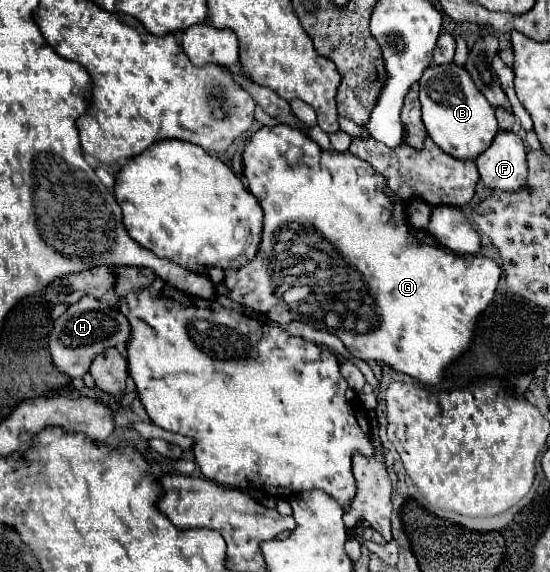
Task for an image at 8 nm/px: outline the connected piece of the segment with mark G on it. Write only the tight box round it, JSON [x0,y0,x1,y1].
[224,124,502,384]

